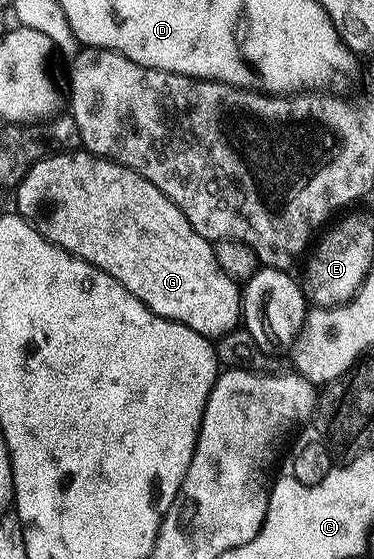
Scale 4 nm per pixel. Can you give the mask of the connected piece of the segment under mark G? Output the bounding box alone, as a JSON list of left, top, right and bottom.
[16,148,242,340]

